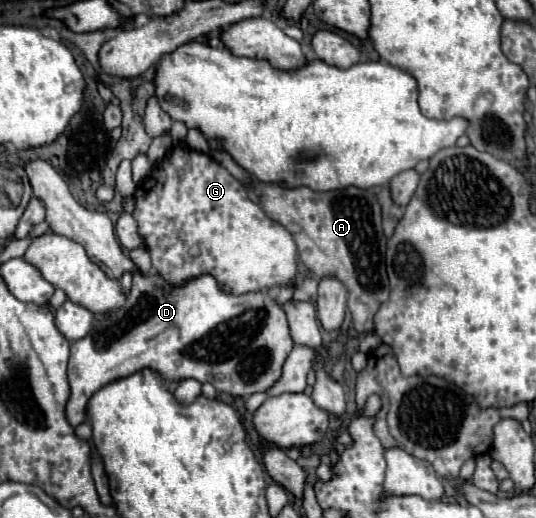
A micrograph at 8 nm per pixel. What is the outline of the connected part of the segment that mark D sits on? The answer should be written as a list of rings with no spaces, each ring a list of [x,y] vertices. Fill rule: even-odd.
[[[135,274],[133,288],[123,308],[99,320],[85,338],[71,344],[67,368],[71,398],[67,402],[67,418],[71,426],[83,424],[87,420],[87,404],[97,390],[115,380],[133,376],[135,372],[145,368],[159,372],[165,380],[171,382],[193,378],[201,384],[211,382],[217,392],[225,392],[231,396],[251,396],[255,392],[267,390],[269,386],[273,386],[273,382],[277,382],[277,378],[281,376],[281,366],[293,346],[295,344],[289,338],[285,312],[269,298],[267,292],[247,292],[241,296],[225,294],[211,276],[201,276],[189,280],[181,288],[173,288],[157,276]]]

